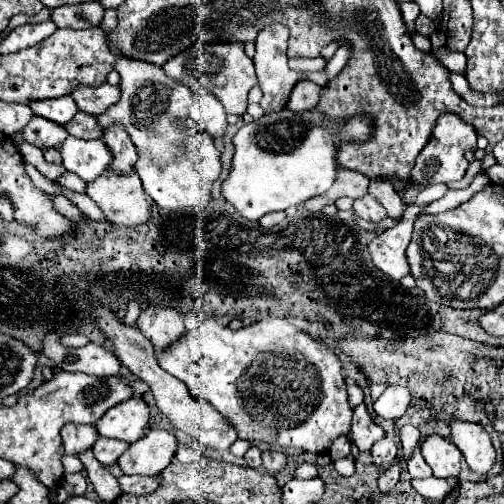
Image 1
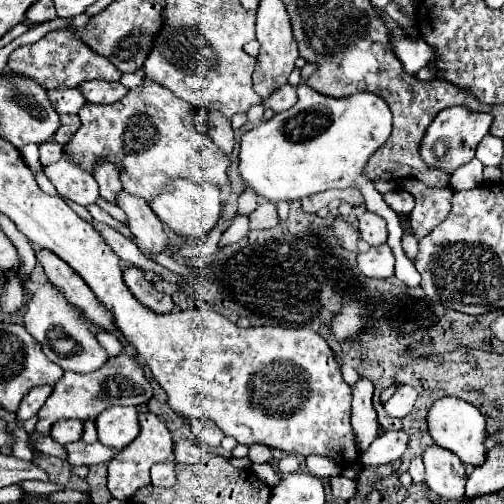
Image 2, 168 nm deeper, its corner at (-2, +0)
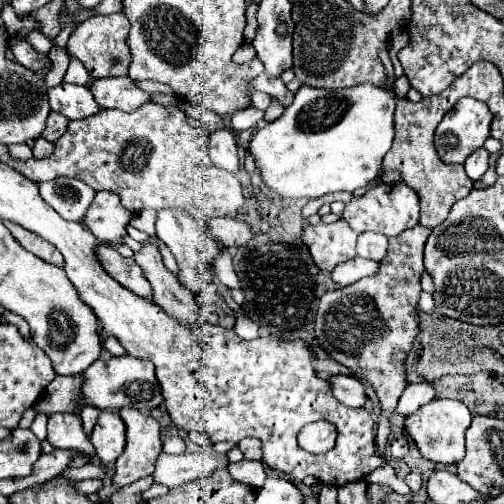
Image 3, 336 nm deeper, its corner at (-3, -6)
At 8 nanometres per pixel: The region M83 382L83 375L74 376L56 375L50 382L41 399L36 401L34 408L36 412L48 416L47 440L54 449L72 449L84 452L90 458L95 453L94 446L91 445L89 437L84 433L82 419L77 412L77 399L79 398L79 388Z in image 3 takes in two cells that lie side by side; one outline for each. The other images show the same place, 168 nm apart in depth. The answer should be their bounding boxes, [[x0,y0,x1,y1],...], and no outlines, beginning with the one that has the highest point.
[[34,375,83,416],[47,412,95,458]]

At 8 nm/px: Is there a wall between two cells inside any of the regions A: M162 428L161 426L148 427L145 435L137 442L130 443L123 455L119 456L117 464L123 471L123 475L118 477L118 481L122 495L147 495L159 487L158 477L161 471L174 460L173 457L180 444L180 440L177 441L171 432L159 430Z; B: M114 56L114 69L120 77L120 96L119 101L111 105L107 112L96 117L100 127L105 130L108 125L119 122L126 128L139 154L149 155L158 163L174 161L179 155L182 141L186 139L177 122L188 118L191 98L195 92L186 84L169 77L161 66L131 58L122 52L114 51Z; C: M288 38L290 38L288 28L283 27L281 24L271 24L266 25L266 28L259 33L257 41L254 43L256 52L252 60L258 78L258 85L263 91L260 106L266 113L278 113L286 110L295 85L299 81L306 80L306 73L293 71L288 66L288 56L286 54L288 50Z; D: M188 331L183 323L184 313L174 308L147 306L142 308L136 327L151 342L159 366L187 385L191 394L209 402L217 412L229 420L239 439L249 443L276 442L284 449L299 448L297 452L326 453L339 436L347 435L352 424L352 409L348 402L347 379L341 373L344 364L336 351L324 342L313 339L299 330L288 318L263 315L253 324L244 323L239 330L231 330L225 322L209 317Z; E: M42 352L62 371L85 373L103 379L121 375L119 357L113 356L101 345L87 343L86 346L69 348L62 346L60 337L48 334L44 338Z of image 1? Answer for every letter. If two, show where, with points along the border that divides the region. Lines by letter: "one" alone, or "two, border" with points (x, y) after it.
A: two, border (123, 475), (138, 474), (157, 477)
B: one
C: one
D: two, border (187, 330), (176, 341), (157, 354)
E: one

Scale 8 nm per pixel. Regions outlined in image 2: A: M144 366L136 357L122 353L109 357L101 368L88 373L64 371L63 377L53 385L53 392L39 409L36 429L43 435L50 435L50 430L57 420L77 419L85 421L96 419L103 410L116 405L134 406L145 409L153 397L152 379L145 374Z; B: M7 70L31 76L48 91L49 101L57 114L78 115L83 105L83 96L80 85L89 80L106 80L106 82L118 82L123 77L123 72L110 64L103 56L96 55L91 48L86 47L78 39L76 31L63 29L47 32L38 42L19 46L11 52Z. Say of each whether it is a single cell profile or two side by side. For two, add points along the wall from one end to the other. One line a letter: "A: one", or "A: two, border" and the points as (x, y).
A: one
B: two, border (79, 87), (57, 86), (52, 87), (48, 91)

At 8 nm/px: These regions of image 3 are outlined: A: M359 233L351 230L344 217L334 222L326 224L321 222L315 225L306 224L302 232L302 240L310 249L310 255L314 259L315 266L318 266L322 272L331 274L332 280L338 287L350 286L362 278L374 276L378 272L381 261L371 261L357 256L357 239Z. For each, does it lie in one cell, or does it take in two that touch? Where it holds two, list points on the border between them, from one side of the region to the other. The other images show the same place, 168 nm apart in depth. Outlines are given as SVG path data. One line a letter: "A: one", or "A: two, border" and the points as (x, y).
A: two, border (356, 256), (339, 263), (331, 273)

